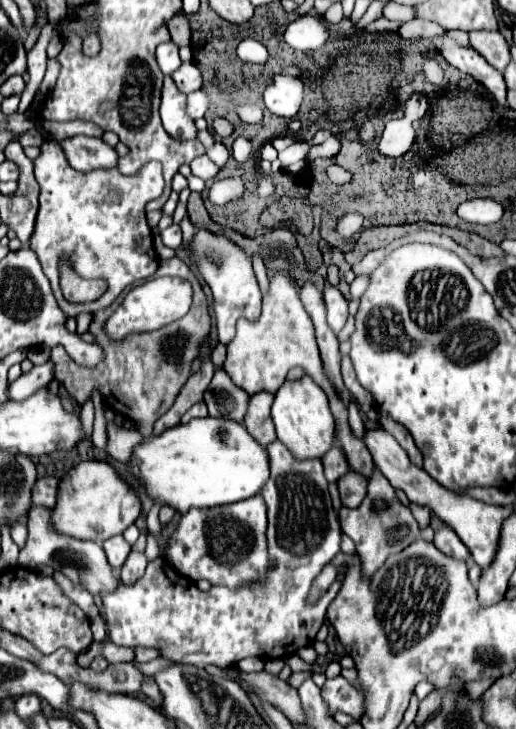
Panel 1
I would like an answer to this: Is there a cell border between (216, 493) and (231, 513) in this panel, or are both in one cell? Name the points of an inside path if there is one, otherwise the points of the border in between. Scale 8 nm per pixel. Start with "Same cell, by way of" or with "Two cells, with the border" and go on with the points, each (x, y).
Two cells, with the border (178, 515), (186, 514), (191, 508), (207, 509), (224, 506), (225, 504), (234, 504), (239, 502), (239, 500), (246, 500), (260, 493)

